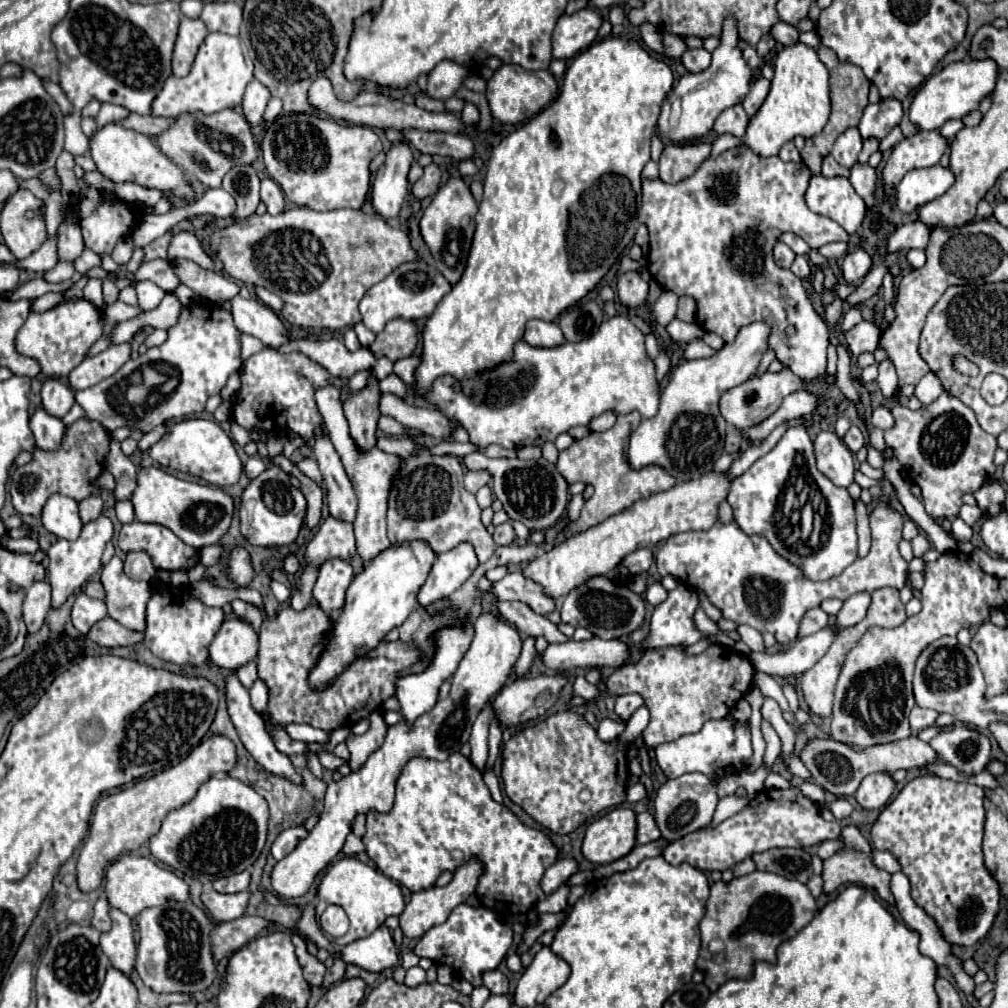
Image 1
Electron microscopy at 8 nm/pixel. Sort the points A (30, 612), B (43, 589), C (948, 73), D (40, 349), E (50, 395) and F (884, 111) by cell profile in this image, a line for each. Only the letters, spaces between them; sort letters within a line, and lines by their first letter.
A B
C
D
E
F

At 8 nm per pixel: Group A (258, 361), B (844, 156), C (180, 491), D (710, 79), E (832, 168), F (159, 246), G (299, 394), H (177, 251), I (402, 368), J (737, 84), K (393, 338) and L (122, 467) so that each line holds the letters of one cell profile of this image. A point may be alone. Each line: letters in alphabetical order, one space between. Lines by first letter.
A G
B
C
D J
E
F
H
I
K
L

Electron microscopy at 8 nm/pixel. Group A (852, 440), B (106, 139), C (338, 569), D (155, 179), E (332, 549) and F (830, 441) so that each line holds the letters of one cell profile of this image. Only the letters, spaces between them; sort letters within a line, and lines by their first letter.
A
B D
C
E
F

